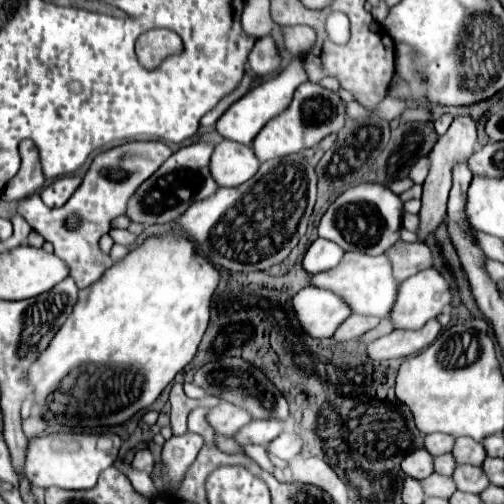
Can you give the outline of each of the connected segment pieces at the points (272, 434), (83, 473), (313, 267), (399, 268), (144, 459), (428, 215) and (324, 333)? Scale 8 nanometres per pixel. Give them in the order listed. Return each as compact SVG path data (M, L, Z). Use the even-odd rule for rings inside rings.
M253 420L251 424L247 424L245 428L241 428L241 432L235 434L235 440L243 446L243 444L269 444L273 442L281 432L283 432L285 424L281 424L279 420Z
M45 434L33 438L29 442L27 460L25 460L25 476L31 484L49 488L65 488L65 490L89 490L97 484L99 474L113 466L121 448L121 440L113 434L97 436L97 434Z
M317 238L305 258L303 258L303 264L305 264L305 270L309 274L317 274L317 272L325 272L329 268L335 268L339 262L341 262L341 256L343 256L343 248L337 246L335 242L331 240L323 240L323 238Z
M417 242L417 244L395 244L393 248L389 248L389 252L385 252L391 262L393 262L393 274L399 282L403 282L407 276L413 276L425 268L433 266L433 254L431 248L425 242Z
M141 450L141 452L137 452L135 458L133 458L133 462L131 462L131 466L133 466L135 470L151 472L151 468L153 468L153 454L151 454L149 450Z
M459 116L453 120L451 128L447 130L445 136L441 136L437 140L437 144L433 146L433 150L429 152L431 158L431 172L423 184L423 206L419 212L421 218L421 226L417 230L419 238L427 238L431 232L437 230L437 226L445 220L445 210L447 210L447 198L449 198L449 190L451 190L451 180L453 180L453 164L461 164L461 160L469 162L469 156L473 154L475 148L475 140L477 140L477 126L473 122L473 118L469 116Z
M303 288L291 302L297 320L309 332L317 338L329 338L333 332L349 318L351 308L341 300L341 296L335 296L335 292L329 292L325 288Z

